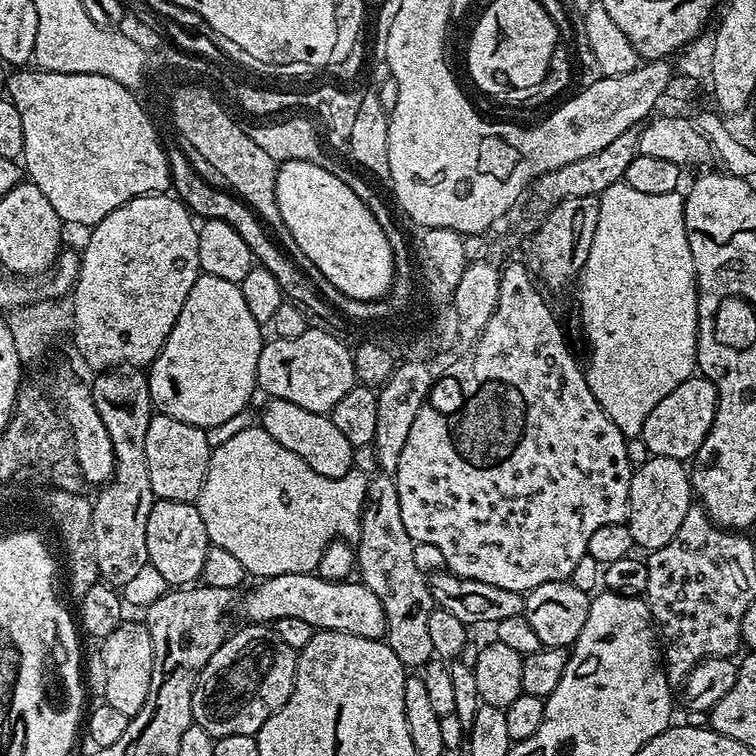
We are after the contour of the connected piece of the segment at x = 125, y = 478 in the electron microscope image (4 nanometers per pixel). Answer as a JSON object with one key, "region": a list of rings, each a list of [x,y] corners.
{"region":[[[113,368],[99,373],[96,381],[91,381],[94,406],[98,406],[98,418],[110,434],[110,443],[114,446],[114,474],[92,503],[93,556],[97,560],[99,579],[105,584],[123,586],[137,576],[142,566],[149,564],[146,550],[146,518],[150,514],[157,498],[150,486],[150,470],[146,467],[146,426],[150,426],[154,409],[148,377],[138,368]]]}

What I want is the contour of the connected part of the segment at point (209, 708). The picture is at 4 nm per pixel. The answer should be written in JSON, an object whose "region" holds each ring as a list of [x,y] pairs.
{"region":[[[248,624],[241,632],[235,632],[225,639],[222,646],[218,646],[218,650],[214,650],[210,662],[206,662],[196,680],[196,688],[192,691],[192,719],[214,738],[230,734],[255,736],[266,718],[274,715],[290,698],[296,677],[297,649],[286,646],[286,642],[278,639],[271,627]]]}

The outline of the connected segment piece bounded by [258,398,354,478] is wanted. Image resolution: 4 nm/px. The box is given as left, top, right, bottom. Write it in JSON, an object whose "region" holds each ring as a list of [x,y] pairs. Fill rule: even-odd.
{"region":[[[265,399],[264,409],[258,412],[259,427],[274,438],[274,442],[286,446],[290,454],[298,454],[314,474],[322,474],[322,478],[342,478],[353,471],[352,453],[354,447],[342,431],[334,424],[328,414],[302,410],[302,406],[294,406],[294,402]]]}

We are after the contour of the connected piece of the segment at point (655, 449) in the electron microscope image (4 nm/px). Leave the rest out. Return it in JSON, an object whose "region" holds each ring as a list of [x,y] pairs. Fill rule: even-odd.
{"region":[[[693,374],[682,386],[670,390],[654,410],[650,410],[650,418],[646,418],[646,426],[642,433],[642,441],[649,448],[652,456],[674,458],[691,461],[698,446],[706,438],[716,413],[716,387],[704,376]]]}

